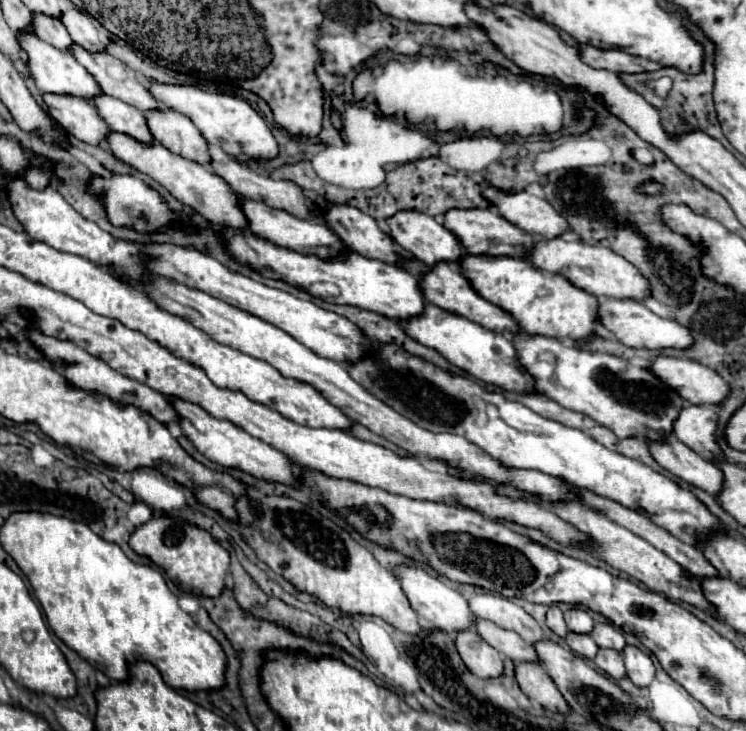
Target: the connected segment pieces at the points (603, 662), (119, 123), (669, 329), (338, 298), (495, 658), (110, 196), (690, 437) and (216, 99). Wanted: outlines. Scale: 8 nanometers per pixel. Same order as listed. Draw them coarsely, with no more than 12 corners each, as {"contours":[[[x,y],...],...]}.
{"contours":[[[603,650],[593,662],[615,680],[625,676],[617,650]],[[107,94],[91,104],[121,134],[153,142],[141,110]],[[599,298],[599,318],[631,348],[685,350],[693,334],[635,300]],[[225,232],[229,252],[267,278],[401,322],[423,314],[419,280],[357,252],[333,260]],[[471,630],[457,634],[465,666],[479,678],[503,674],[501,654]],[[95,176],[107,218],[137,232],[165,230],[175,214],[133,176]],[[685,406],[675,436],[707,460],[725,462],[715,440],[719,410]],[[151,84],[229,156],[277,158],[263,118],[237,96]]]}

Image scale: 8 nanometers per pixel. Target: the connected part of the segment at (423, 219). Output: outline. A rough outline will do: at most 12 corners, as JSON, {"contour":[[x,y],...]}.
{"contour":[[415,210],[387,220],[393,240],[417,260],[459,262],[461,242]]}

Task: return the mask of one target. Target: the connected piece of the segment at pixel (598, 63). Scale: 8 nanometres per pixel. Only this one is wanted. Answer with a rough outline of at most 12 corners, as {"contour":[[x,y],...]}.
{"contour":[[579,46],[579,58],[609,72],[645,72],[621,50]]}

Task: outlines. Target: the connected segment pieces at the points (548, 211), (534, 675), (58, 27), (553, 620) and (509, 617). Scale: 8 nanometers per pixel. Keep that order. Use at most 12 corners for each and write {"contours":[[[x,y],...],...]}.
{"contours":[[[487,188],[483,196],[517,228],[557,238],[567,220],[543,198]],[[519,662],[523,694],[551,712],[571,712],[541,664]],[[37,14],[35,34],[57,50],[69,52],[71,36],[61,20]],[[559,606],[547,610],[547,626],[561,638],[567,636],[567,624]],[[493,592],[475,594],[477,618],[513,630],[529,644],[545,640],[531,614]]]}

